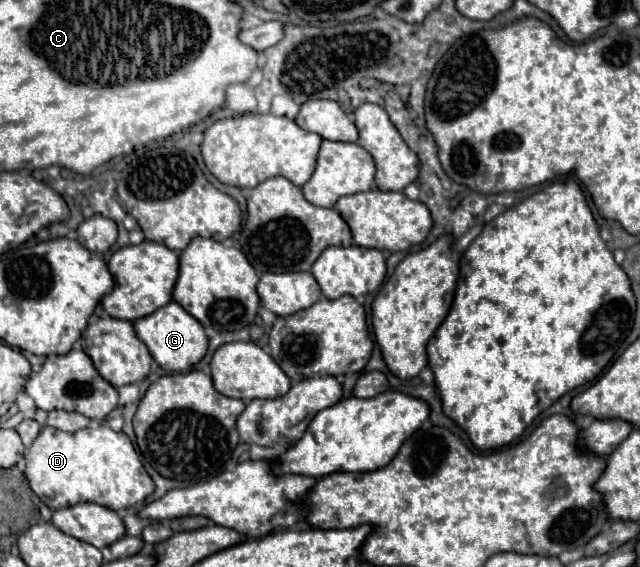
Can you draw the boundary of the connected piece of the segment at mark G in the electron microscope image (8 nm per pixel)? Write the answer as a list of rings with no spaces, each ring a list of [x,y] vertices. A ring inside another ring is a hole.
[[[168,302],[154,314],[138,318],[134,322],[134,330],[136,330],[136,336],[148,346],[152,358],[166,372],[190,370],[194,364],[198,364],[204,358],[204,354],[208,350],[208,338],[204,334],[204,328],[178,302]]]

